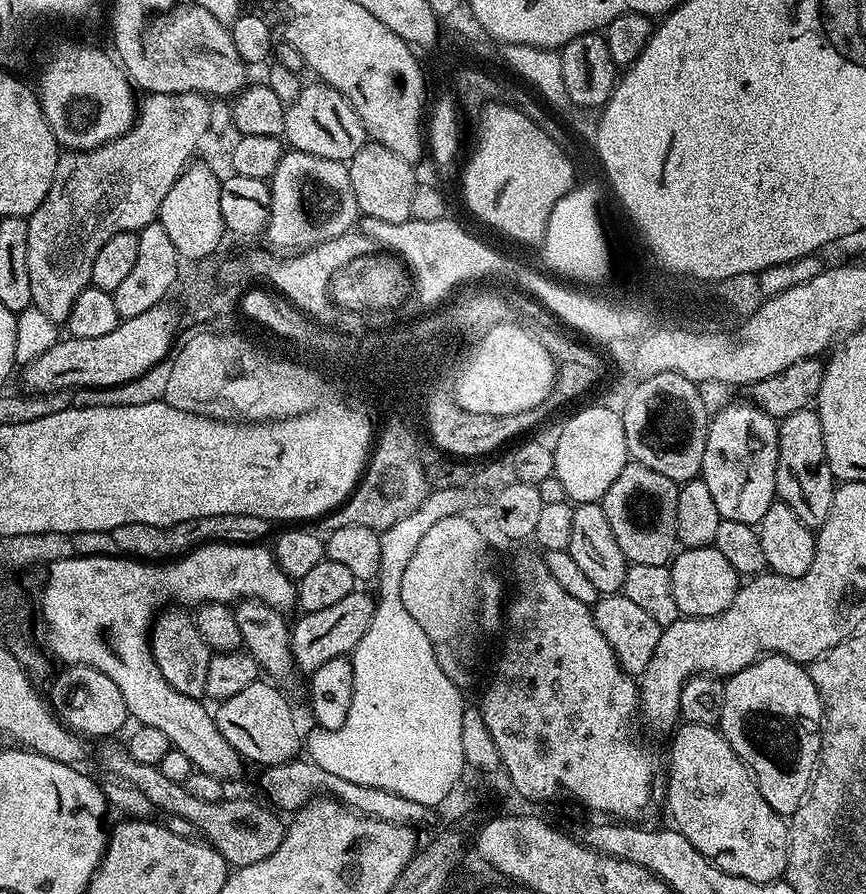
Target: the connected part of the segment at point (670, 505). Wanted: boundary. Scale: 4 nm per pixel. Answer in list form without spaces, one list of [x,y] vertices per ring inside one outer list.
[[[635,462],[627,464],[622,474],[614,478],[602,503],[606,522],[610,522],[610,530],[614,530],[614,538],[618,538],[618,546],[622,546],[622,554],[629,564],[665,566],[673,559],[678,548],[676,518],[679,493],[680,485],[675,480]]]

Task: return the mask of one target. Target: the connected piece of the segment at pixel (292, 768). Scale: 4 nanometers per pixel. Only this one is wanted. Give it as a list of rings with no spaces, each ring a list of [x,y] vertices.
[[[308,758],[289,760],[287,764],[273,764],[261,772],[264,773],[260,776],[260,788],[268,795],[267,803],[275,806],[281,813],[294,814],[309,800],[319,794],[327,794],[353,812],[361,812],[364,816],[373,816],[384,822],[416,826],[419,825],[419,820],[426,816],[426,809],[422,805],[402,798],[402,794],[378,790],[374,786],[358,786],[358,782],[346,782],[346,778],[338,778],[338,774],[329,774],[327,770],[322,770],[322,766],[313,764]]]

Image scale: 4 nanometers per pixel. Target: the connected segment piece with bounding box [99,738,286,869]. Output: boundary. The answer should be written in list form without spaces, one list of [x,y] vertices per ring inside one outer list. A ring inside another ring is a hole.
[[[104,738],[99,741],[101,766],[114,776],[112,778],[140,790],[157,813],[165,812],[165,817],[177,816],[191,822],[197,833],[216,848],[218,854],[222,854],[224,861],[233,869],[254,866],[254,862],[262,862],[262,858],[270,858],[270,854],[278,850],[286,824],[283,819],[279,820],[281,817],[271,807],[263,803],[255,804],[252,800],[231,798],[218,802],[202,802],[199,798],[192,797],[190,790],[186,790],[183,784],[170,782],[170,778],[164,777],[159,766],[130,758],[127,747],[118,741],[116,738]]]

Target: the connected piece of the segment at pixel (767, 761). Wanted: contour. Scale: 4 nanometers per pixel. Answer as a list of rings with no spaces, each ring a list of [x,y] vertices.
[[[769,654],[755,660],[750,666],[738,670],[723,681],[724,701],[718,725],[726,742],[738,754],[738,758],[752,772],[758,790],[777,814],[790,818],[808,795],[812,778],[820,758],[820,733],[824,707],[820,705],[820,695],[810,678],[807,667],[795,664],[784,656]]]

